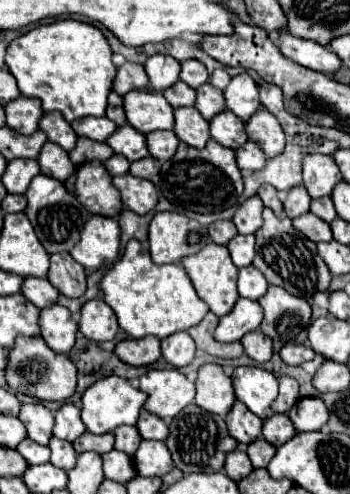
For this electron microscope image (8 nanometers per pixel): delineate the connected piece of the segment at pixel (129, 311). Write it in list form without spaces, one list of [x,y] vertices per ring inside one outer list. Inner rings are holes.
[[[128,241],[124,255],[102,277],[104,301],[118,317],[118,325],[134,339],[154,335],[164,339],[176,331],[186,331],[198,325],[208,313],[208,305],[196,295],[190,277],[180,263],[156,265],[150,259],[148,247],[140,241]]]

